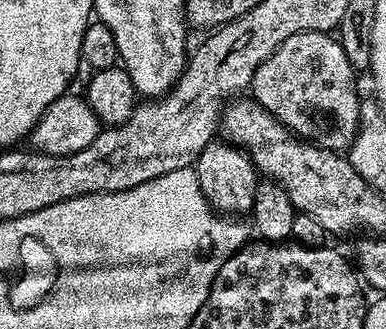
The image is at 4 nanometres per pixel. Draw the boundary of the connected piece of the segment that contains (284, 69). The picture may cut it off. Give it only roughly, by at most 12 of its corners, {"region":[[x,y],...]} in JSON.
{"region":[[296,32],[252,96],[299,138],[349,151],[360,120],[341,41]]}

